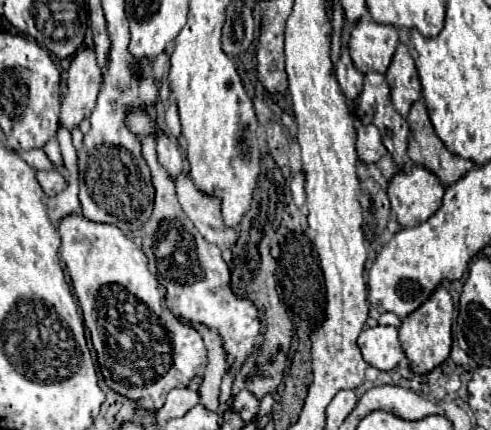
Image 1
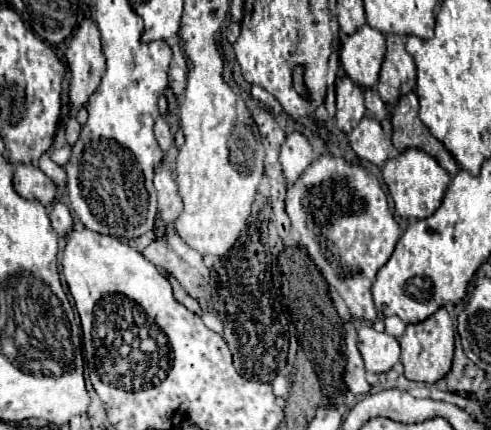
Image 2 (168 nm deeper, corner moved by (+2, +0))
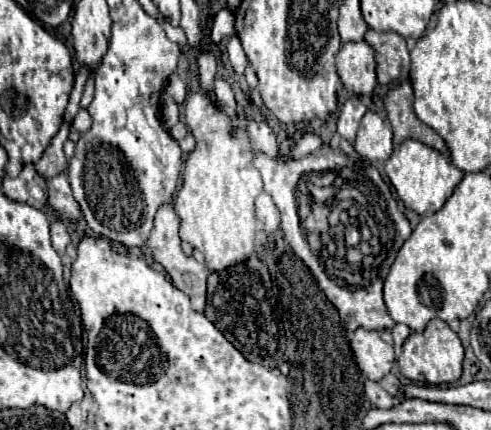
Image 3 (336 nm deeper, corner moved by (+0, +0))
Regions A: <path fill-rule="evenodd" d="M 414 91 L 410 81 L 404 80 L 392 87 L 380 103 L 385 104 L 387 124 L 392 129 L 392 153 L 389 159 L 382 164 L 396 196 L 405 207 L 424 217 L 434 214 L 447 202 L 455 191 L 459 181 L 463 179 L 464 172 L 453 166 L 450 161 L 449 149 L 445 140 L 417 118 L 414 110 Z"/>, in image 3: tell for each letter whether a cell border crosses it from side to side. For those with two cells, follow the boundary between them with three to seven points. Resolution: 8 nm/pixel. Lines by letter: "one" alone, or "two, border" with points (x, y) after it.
A: two, border (393, 148), (404, 140), (412, 138), (436, 149), (448, 158)

